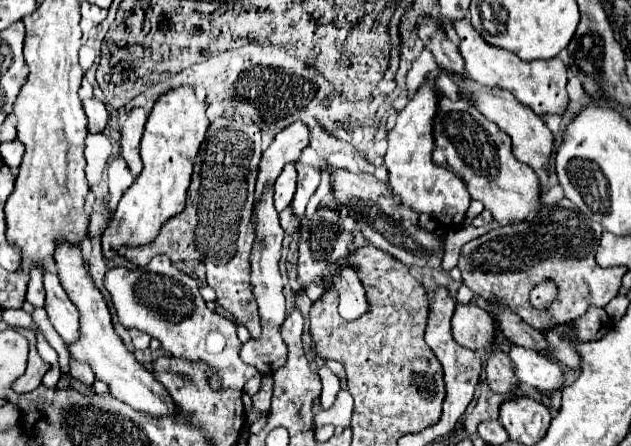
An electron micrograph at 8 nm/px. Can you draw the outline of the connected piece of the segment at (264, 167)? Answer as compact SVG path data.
M296 120L294 124L290 124L288 128L276 134L274 142L262 156L258 182L256 182L256 200L260 198L264 186L274 182L280 176L284 164L296 162L300 158L308 142L310 142L310 128L300 120Z

